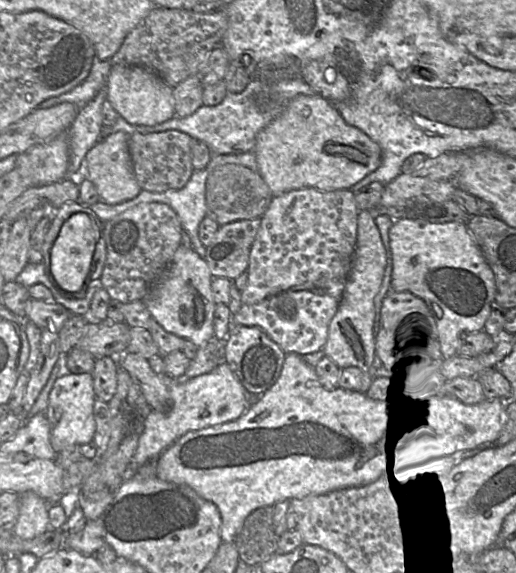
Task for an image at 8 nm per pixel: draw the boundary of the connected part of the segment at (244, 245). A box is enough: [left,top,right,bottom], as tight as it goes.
[205,219,261,281]

